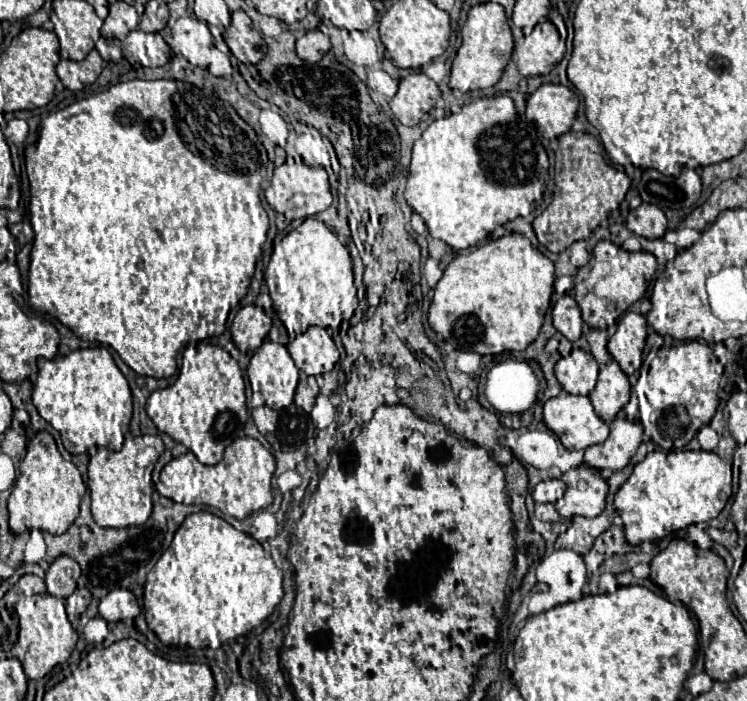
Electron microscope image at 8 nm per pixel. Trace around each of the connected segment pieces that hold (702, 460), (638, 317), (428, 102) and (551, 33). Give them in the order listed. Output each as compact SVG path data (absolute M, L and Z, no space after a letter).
M655 450L655 452L649 452L647 458L633 468L627 482L619 488L619 492L615 494L615 508L623 518L627 542L633 546L639 546L645 540L661 540L671 532L715 518L727 504L729 496L731 496L731 466L723 462L715 452L685 450L685 452L665 454Z
M627 312L617 332L609 338L609 354L615 358L615 362L623 368L625 374L633 374L641 368L641 356L643 346L647 338L647 322L645 316L639 312Z
M411 72L399 80L399 92L389 100L391 112L405 126L417 126L439 100L439 86L423 72Z
M545 20L533 28L531 36L521 46L517 68L525 78L543 76L561 62L563 54L565 44L561 44L557 28L549 20Z

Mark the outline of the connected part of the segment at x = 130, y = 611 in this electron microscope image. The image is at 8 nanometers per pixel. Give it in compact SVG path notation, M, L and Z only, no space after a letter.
M117 588L117 590L109 592L107 596L101 598L101 604L99 604L99 614L107 622L119 622L125 618L135 618L139 612L141 610L139 610L137 598L133 596L131 590L125 590L125 588Z

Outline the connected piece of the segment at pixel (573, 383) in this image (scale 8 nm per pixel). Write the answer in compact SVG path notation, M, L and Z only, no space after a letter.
M571 350L569 356L561 358L555 366L555 376L563 390L577 396L587 396L597 382L597 360L585 350Z

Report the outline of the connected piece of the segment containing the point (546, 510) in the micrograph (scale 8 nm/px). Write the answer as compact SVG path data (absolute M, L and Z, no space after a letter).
M537 504L535 506L535 516L543 522L559 522L561 520L561 516L557 514L553 504Z

